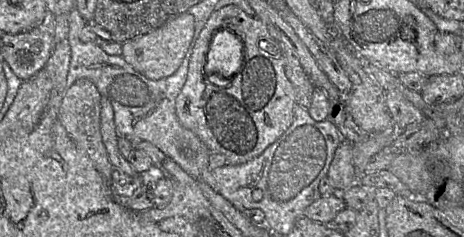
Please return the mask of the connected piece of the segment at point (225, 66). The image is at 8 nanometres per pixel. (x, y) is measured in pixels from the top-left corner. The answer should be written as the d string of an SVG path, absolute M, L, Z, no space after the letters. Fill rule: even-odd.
M228 29L217 31L207 54L205 73L211 73L211 81L220 80L223 76L237 73L243 56L241 39Z

